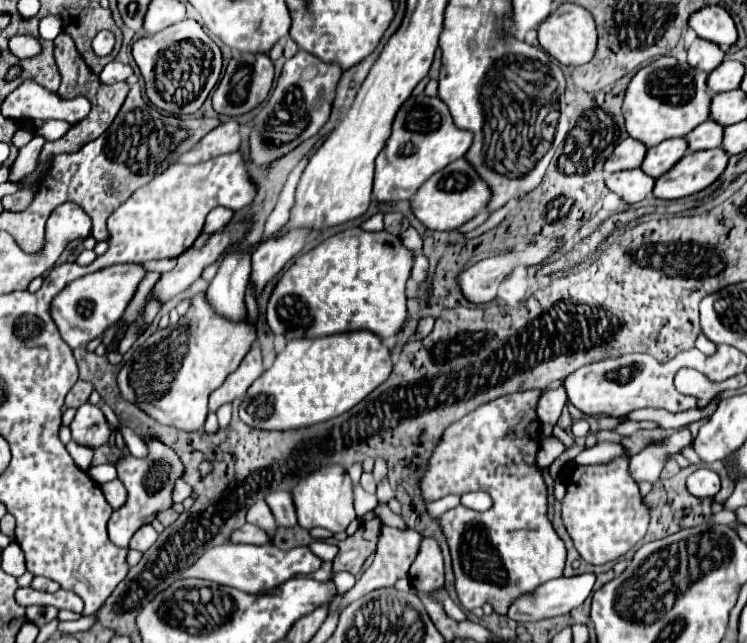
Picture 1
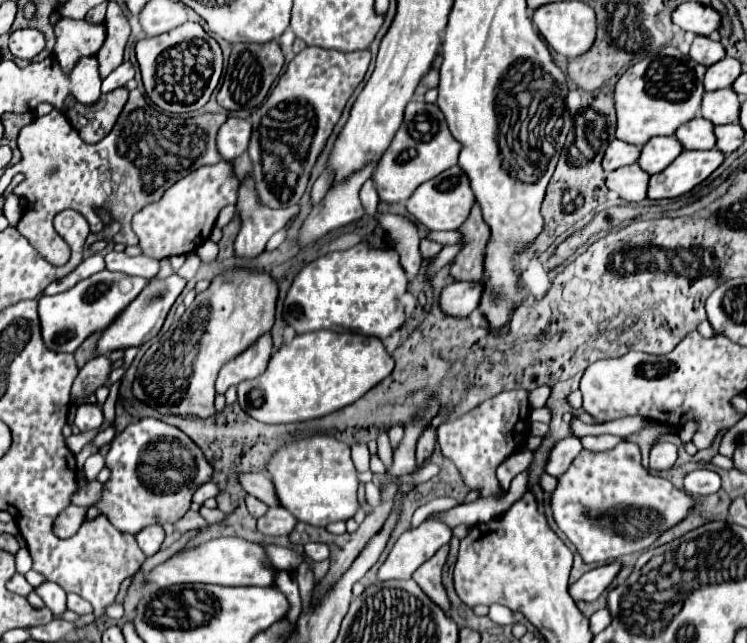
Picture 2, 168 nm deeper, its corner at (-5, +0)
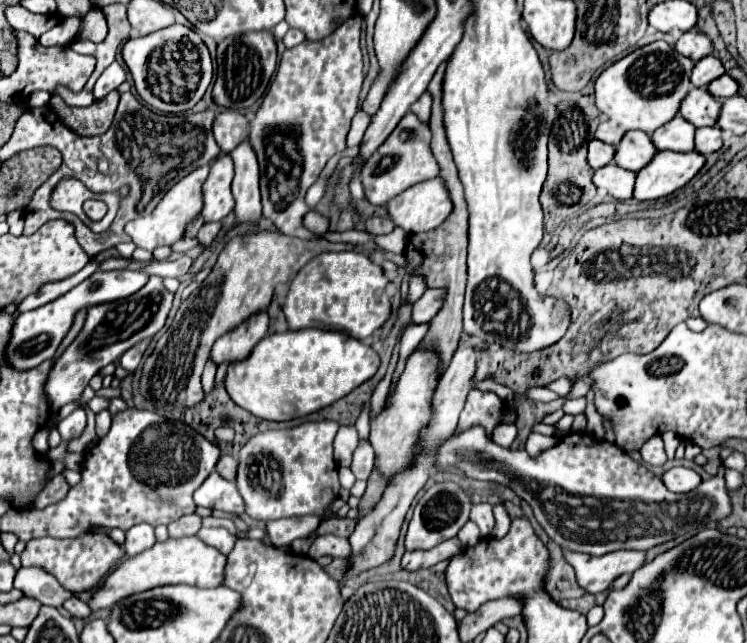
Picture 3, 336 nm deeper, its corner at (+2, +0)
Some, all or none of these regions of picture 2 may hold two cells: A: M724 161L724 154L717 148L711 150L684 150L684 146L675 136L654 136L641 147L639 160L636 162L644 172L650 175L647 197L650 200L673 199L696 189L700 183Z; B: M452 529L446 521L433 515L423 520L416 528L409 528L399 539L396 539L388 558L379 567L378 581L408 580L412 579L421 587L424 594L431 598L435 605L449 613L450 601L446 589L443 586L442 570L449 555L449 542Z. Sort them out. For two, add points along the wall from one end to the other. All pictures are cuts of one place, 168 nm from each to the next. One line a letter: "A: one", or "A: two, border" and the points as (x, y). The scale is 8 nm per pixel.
A: two, border (683, 148), (661, 171), (650, 175)
B: two, border (448, 545), (442, 545), (411, 575), (412, 578)

